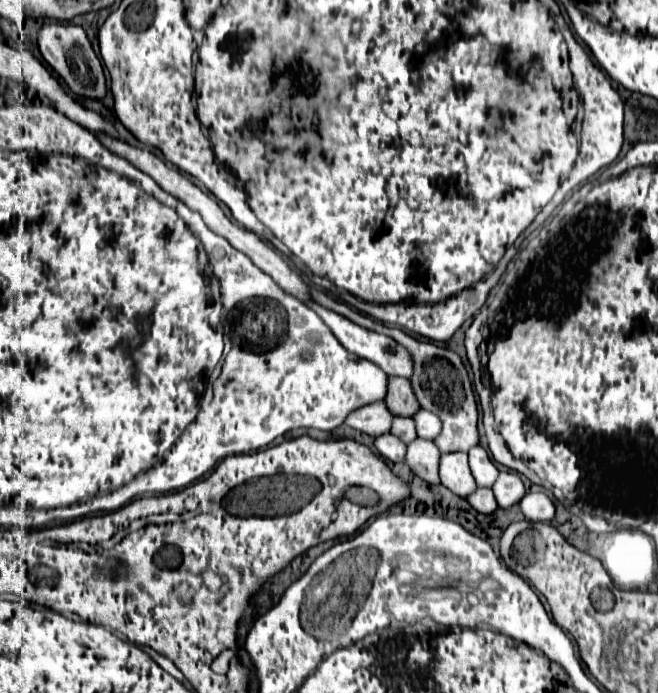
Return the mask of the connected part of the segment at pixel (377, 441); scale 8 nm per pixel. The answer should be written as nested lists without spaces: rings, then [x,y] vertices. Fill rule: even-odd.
[[[382,434],[374,438],[374,446],[390,462],[404,462],[406,458],[406,444],[400,438],[394,438],[392,434]]]

